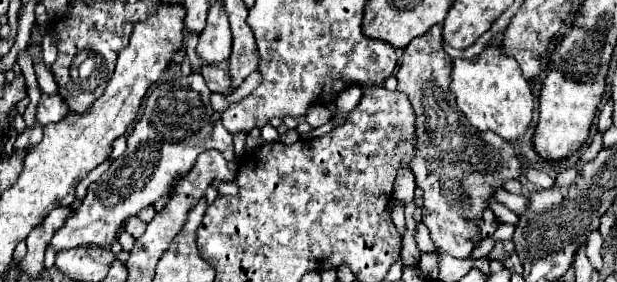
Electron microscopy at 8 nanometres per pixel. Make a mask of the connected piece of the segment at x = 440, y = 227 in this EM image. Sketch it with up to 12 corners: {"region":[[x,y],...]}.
{"region":[[442,27],[412,39],[398,91],[416,111],[416,185],[434,245],[470,259],[480,215],[522,177],[450,93]]}

